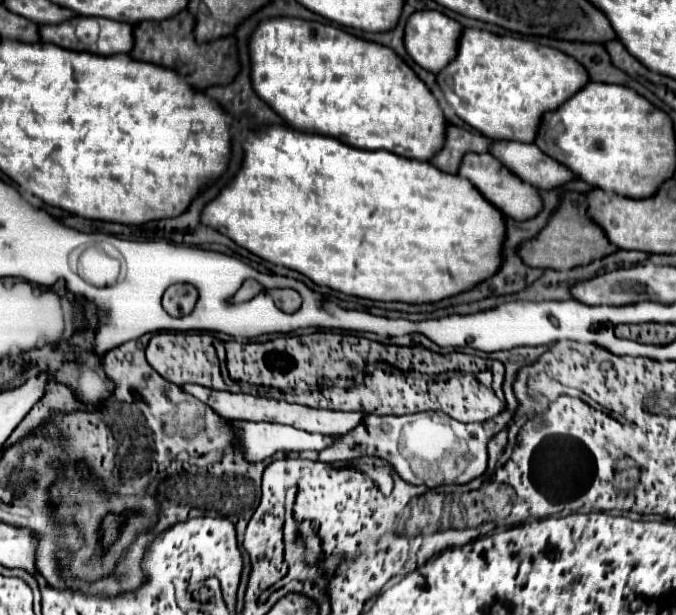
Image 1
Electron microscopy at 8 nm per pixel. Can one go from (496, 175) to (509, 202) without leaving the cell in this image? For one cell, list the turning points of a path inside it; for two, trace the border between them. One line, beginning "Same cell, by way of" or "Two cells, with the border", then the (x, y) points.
Same cell, by way of (489, 188)

